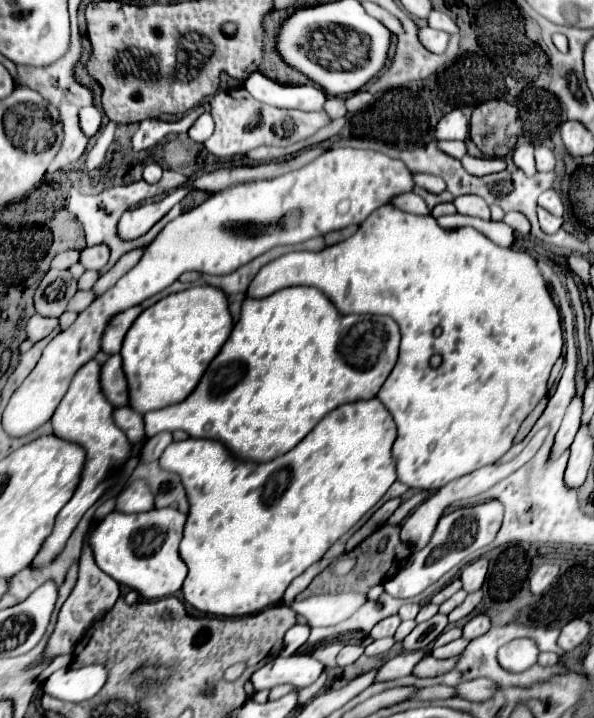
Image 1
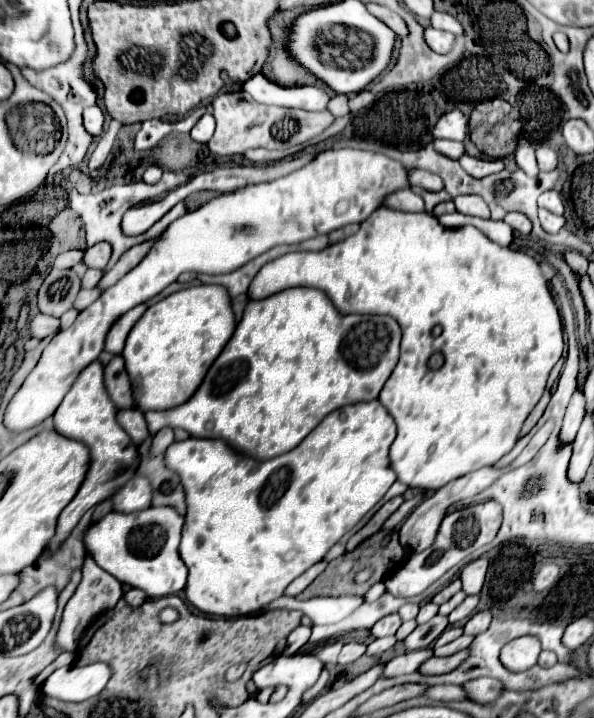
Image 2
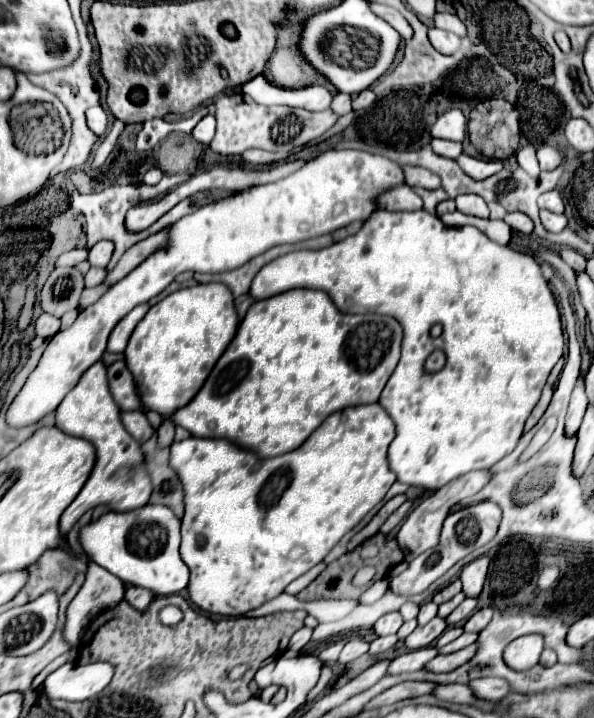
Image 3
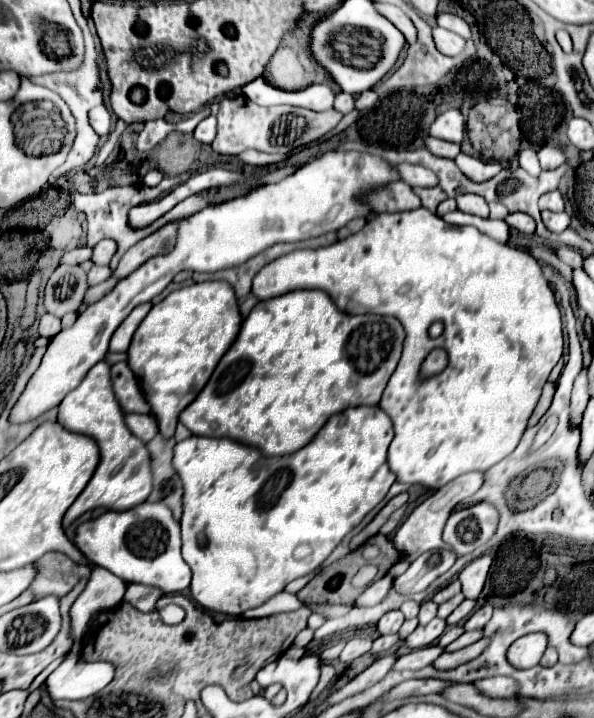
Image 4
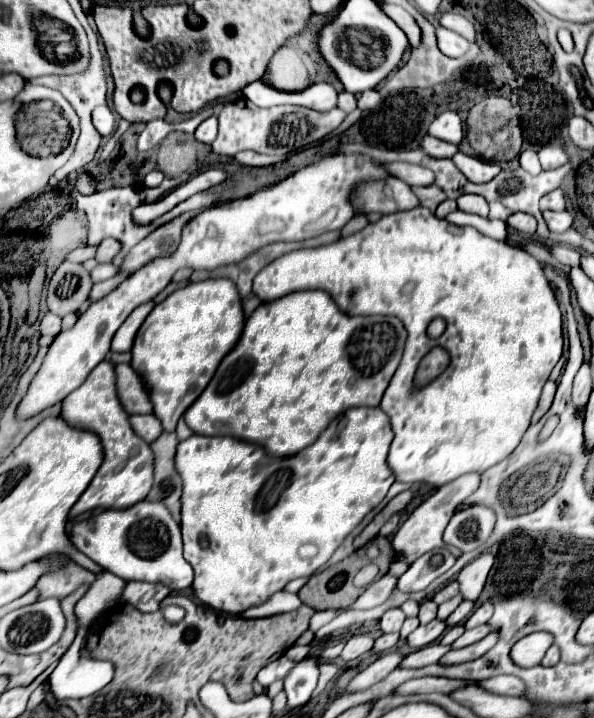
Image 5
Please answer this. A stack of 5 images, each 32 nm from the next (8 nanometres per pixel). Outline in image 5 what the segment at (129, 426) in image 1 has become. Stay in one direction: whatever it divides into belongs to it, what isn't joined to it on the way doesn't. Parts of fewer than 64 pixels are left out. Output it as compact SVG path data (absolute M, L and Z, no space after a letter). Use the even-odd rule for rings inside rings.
M154 414L130 416L130 420L132 420L132 428L136 430L136 434L140 434L146 442L152 442L162 434L162 422Z

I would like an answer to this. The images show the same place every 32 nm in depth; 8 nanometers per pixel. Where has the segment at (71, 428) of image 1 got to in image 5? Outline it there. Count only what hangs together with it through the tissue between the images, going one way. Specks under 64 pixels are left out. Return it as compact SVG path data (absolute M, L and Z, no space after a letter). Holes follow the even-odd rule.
M108 360L100 362L86 382L70 392L62 402L62 416L68 424L90 428L96 432L104 446L104 462L96 472L94 480L80 496L80 500L70 510L70 518L94 510L94 508L130 508L132 504L144 500L152 488L154 474L154 452L148 442L140 440L140 436L130 426L130 414L122 408L116 394L116 366Z

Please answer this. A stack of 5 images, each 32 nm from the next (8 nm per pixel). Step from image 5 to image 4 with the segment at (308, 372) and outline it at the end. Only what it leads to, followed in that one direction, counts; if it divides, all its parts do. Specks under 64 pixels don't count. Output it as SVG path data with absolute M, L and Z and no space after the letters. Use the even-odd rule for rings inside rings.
M300 290L300 292L290 292L288 296L278 296L276 300L266 300L254 306L254 310L250 312L250 316L244 320L242 330L236 338L236 342L232 344L232 348L222 356L220 364L216 366L210 382L204 386L204 390L198 394L198 398L180 414L180 422L198 436L226 436L232 440L238 440L242 444L248 446L256 446L264 452L264 456L284 456L284 454L292 454L300 448L304 448L316 434L318 430L328 422L330 416L342 412L348 406L376 406L380 402L380 396L392 376L392 372L398 366L400 354L402 354L402 344L404 344L404 328L400 324L398 318L394 316L376 316L376 314L364 314L364 316L350 316L344 314L336 308L336 304L330 300L330 296L322 290Z

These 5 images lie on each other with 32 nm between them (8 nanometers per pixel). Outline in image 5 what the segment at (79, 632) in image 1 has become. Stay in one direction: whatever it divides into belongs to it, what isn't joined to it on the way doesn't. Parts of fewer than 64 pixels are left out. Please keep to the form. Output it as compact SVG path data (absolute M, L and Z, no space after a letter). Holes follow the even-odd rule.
M102 572L96 576L96 582L86 592L86 596L76 604L76 616L80 626L86 626L90 620L100 616L106 606L122 596L124 580L116 578L112 572Z

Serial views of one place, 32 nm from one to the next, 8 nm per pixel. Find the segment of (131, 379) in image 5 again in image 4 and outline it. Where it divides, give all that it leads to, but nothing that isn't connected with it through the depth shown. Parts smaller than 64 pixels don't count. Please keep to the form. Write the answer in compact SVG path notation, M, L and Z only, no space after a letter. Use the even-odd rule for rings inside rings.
M118 362L112 366L112 382L114 382L114 392L116 400L120 402L122 410L126 414L136 412L136 414L150 414L150 404L146 402L138 378L134 372L128 368L126 362Z

